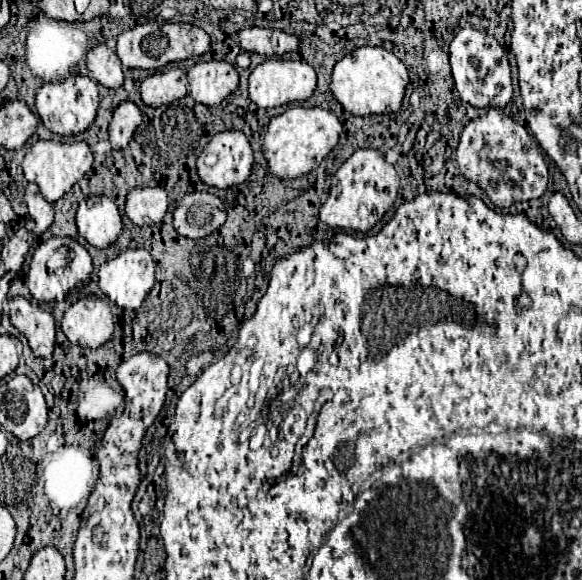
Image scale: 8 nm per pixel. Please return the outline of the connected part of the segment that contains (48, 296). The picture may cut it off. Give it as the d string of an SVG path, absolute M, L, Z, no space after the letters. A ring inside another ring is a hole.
M51 237L35 249L27 273L27 283L31 295L37 301L63 301L71 289L89 285L91 273L93 273L93 261L83 245L79 245L71 237Z

